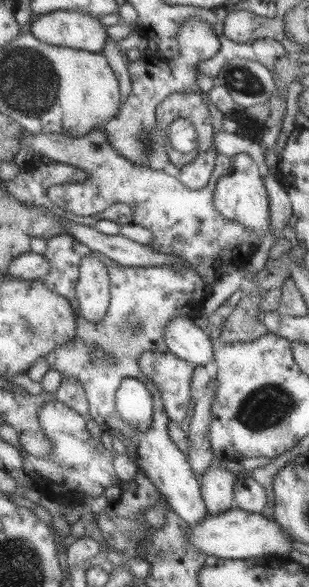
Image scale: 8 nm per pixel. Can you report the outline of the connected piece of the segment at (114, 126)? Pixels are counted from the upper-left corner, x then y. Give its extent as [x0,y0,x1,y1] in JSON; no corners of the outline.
[103,18,225,190]

